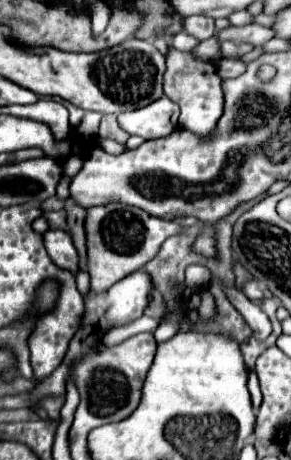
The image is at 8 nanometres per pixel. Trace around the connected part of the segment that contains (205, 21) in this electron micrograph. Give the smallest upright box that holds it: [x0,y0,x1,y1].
[182,17,216,41]

